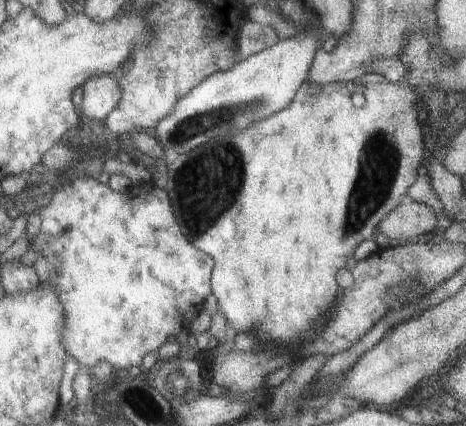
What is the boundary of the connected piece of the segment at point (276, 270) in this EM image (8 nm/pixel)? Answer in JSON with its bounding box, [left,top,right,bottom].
[165,78,426,347]

